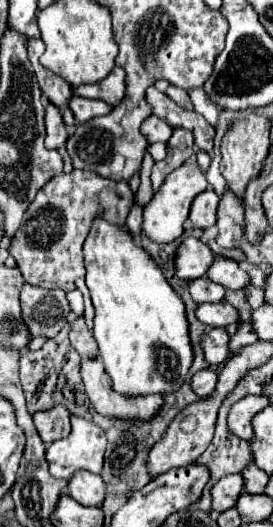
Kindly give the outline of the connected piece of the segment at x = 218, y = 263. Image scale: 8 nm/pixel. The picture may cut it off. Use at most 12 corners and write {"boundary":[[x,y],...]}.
{"boundary":[[214,259],[208,277],[224,289],[246,289],[248,273],[232,259]]}

